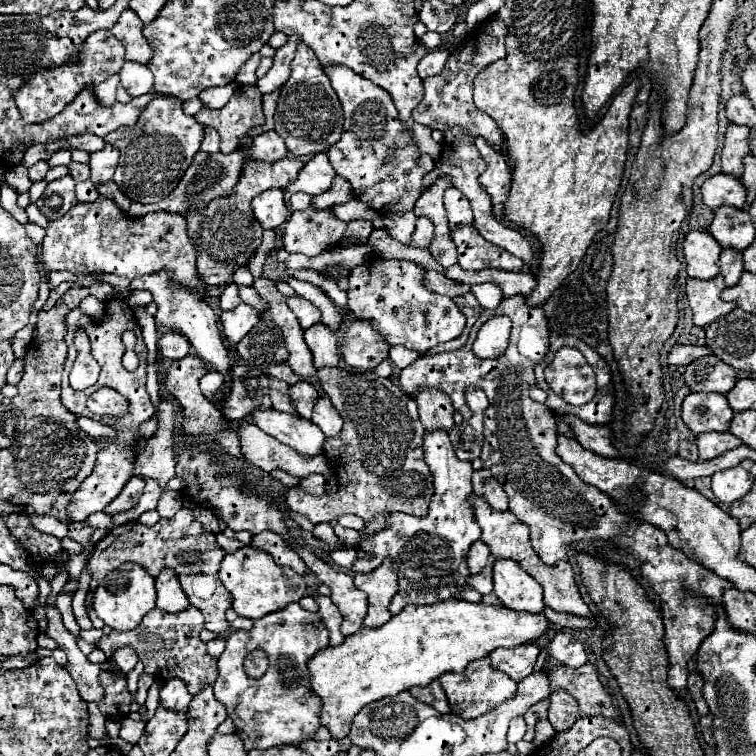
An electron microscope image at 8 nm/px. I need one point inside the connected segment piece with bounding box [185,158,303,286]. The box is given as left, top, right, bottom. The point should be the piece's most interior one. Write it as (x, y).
(225, 234)

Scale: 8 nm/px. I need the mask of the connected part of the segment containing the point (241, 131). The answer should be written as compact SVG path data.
M239 86L225 108L201 110L197 120L211 126L221 136L221 152L229 154L239 148L239 140L253 128L265 122L261 110L261 92L257 86Z

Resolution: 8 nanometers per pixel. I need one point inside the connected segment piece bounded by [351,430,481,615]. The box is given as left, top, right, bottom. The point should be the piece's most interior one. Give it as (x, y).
(430, 554)

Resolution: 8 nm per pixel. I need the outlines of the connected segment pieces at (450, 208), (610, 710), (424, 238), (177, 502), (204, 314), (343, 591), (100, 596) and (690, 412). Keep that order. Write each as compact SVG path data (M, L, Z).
M449 188L445 192L443 204L445 204L445 210L447 210L447 220L449 220L451 230L455 230L461 224L473 224L473 214L471 214L469 200L457 188Z
M591 664L581 668L553 668L549 670L551 690L567 690L579 702L581 716L605 716L611 720L619 720L617 710L611 702L611 696L601 686L597 672Z
M417 218L417 228L413 232L413 242L411 246L421 246L427 248L433 236L433 224L429 222L429 218Z
M163 492L157 504L157 512L161 518L169 518L175 512L179 512L183 508L183 500L181 500L181 492Z
M165 270L145 276L145 278L135 278L131 282L133 288L145 288L153 294L153 302L157 304L157 314L155 314L155 324L161 324L169 330L177 330L183 336L187 336L187 340L191 342L191 346L195 348L195 354L199 358L203 358L205 362L209 362L211 366L215 366L225 378L227 378L227 394L231 388L231 366L229 366L229 358L227 358L227 350L221 342L219 336L219 326L215 320L213 310L209 308L209 304L205 300L201 300L193 290L185 290L185 286L169 286L169 274L165 274Z
M293 544L293 548L299 552L303 562L307 564L307 568L311 572L315 572L315 576L319 580L323 580L323 584L327 584L331 588L331 600L339 608L339 612L343 616L341 632L345 636L349 636L349 634L361 630L365 610L367 610L367 598L365 598L365 592L355 588L353 576L333 570L329 564L319 560L311 550L305 550L305 548L295 546L295 544Z
M137 564L129 570L113 570L99 582L93 594L93 610L113 630L133 630L141 624L141 618L155 608L155 578Z
M691 392L683 400L683 422L695 432L727 432L733 410L723 394Z

